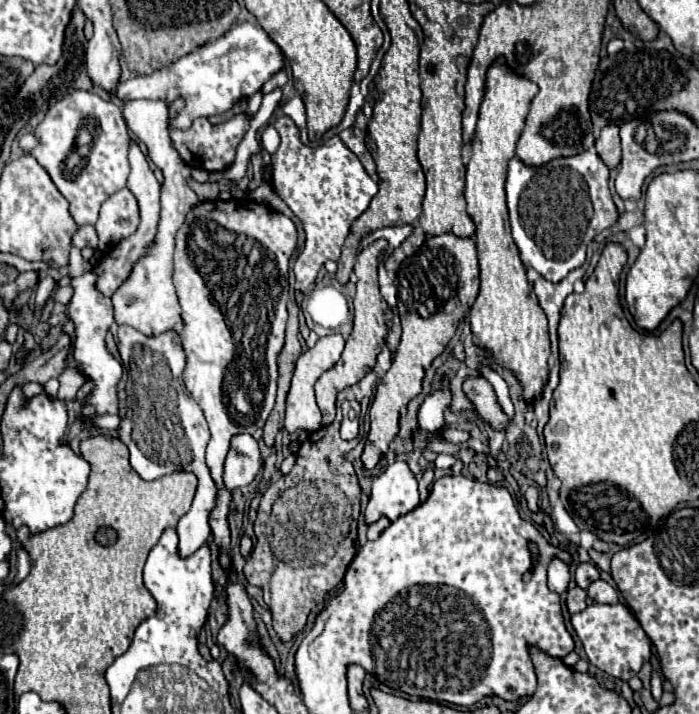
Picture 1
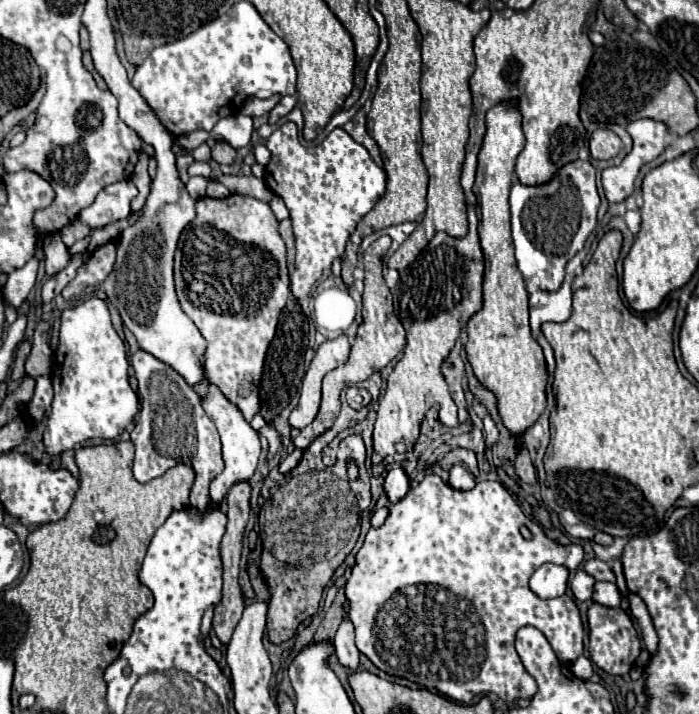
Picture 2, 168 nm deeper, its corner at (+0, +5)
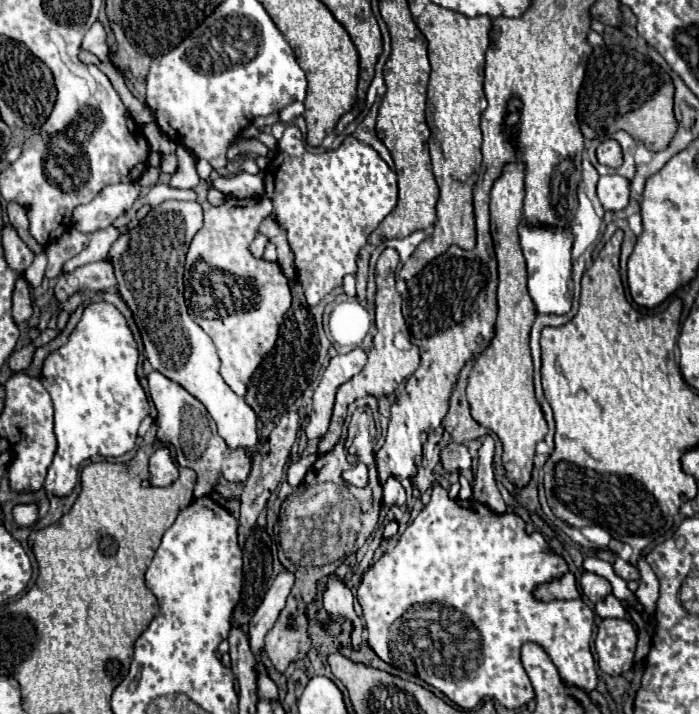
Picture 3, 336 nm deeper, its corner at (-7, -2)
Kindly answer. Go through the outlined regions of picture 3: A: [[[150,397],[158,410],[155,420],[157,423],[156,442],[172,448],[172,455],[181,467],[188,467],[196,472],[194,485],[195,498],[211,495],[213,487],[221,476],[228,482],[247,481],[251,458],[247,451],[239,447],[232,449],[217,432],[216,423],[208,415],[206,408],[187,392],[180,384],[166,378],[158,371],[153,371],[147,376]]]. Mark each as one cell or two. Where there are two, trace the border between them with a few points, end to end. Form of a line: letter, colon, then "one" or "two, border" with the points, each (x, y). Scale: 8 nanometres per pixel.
A: one

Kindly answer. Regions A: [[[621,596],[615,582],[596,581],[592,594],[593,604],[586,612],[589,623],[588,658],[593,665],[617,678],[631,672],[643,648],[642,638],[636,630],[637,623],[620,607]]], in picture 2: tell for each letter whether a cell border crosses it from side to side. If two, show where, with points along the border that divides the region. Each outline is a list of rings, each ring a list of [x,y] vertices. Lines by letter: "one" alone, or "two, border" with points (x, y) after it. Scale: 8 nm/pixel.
A: two, border (593, 602), (605, 606), (619, 607)

